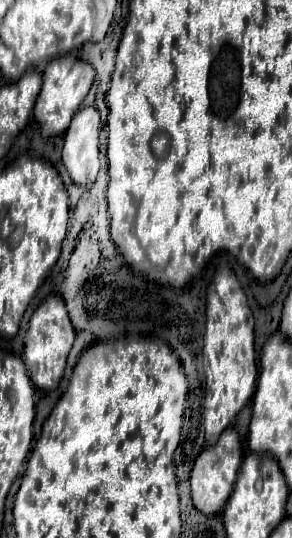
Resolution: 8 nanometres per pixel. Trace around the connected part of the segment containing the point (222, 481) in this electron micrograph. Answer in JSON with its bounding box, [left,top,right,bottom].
[190,429,242,515]

